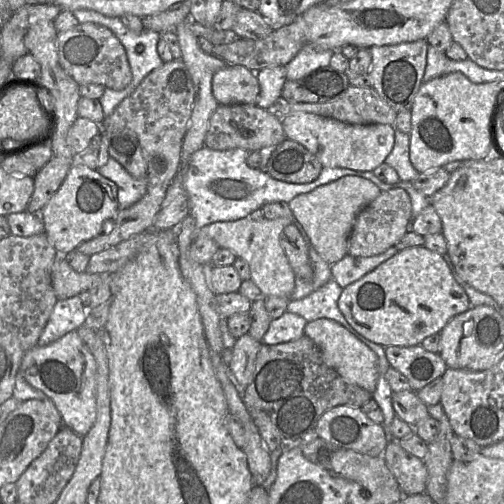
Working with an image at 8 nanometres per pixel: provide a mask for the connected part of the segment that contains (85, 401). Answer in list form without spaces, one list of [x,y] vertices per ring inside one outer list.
[[[78,330],[71,331],[46,346],[34,346],[22,358],[19,372],[35,389],[42,391],[55,405],[63,425],[84,437],[93,427],[97,417],[97,363],[91,351],[82,342]]]

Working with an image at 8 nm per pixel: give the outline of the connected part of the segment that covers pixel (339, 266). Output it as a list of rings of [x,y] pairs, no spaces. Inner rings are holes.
[[[392,246],[385,252],[375,256],[354,257],[347,255],[340,261],[331,265],[332,278],[339,286],[345,288],[367,273],[373,271],[377,266],[390,259],[397,252],[399,251],[395,246]]]

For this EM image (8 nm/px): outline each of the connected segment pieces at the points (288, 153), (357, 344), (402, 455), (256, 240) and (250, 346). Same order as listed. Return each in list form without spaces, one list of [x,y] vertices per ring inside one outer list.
[[[287,138],[271,154],[266,172],[276,180],[306,184],[317,179],[322,168],[319,160],[304,146]]]
[[[317,319],[307,322],[304,336],[310,338],[318,347],[324,363],[334,369],[346,382],[357,385],[373,393],[378,378],[378,358],[360,339],[346,328],[330,319]]]
[[[389,440],[382,457],[404,495],[425,492],[427,468],[423,460],[405,451],[397,440]]]
[[[293,215],[292,218],[271,220],[242,218],[235,221],[220,221],[200,228],[196,237],[211,238],[219,248],[228,249],[236,257],[245,260],[250,268],[251,280],[260,288],[264,297],[280,296],[291,300],[295,289],[295,275],[280,244],[280,236],[283,229],[292,223]]]
[[[249,333],[236,339],[233,345],[233,357],[229,368],[233,380],[241,390],[252,380],[261,345],[262,343],[255,340]]]

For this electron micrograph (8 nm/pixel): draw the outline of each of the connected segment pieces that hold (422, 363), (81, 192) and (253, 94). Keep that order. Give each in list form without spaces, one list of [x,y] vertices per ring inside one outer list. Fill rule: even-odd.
[[[421,345],[388,346],[385,354],[390,367],[404,375],[415,392],[440,379],[448,368],[439,354],[428,352]]]
[[[77,157],[59,189],[40,211],[44,233],[58,255],[69,254],[83,242],[91,240],[105,231],[106,226],[113,222],[119,211],[117,191],[118,188],[114,182],[103,177],[97,170],[90,169],[79,162]]]
[[[227,64],[212,79],[212,93],[220,105],[256,104],[260,86],[255,72]]]

